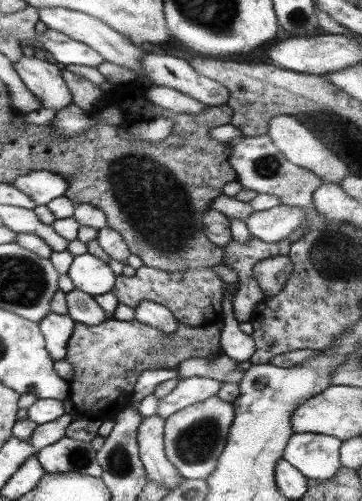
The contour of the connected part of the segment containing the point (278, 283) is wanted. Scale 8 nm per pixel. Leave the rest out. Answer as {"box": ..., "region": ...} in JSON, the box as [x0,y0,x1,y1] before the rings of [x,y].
{"box":[254,255,294,297],"region":[[[285,255],[264,258],[254,265],[254,277],[265,297],[274,297],[284,288],[292,274],[294,263]]]}

